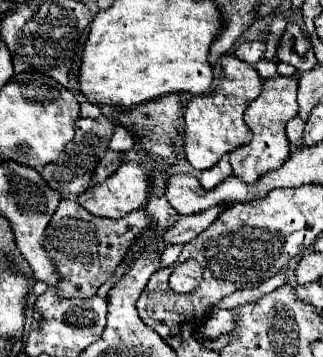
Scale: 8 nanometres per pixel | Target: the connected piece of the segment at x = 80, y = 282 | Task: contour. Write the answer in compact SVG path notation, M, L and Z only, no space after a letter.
M61 199L47 227L47 253L61 273L61 281L57 285L59 297L87 299L95 295L97 289L113 275L115 267L123 261L131 243L145 227L149 227L149 223L151 217L143 209L137 209L123 219L101 219L87 213L77 201Z

